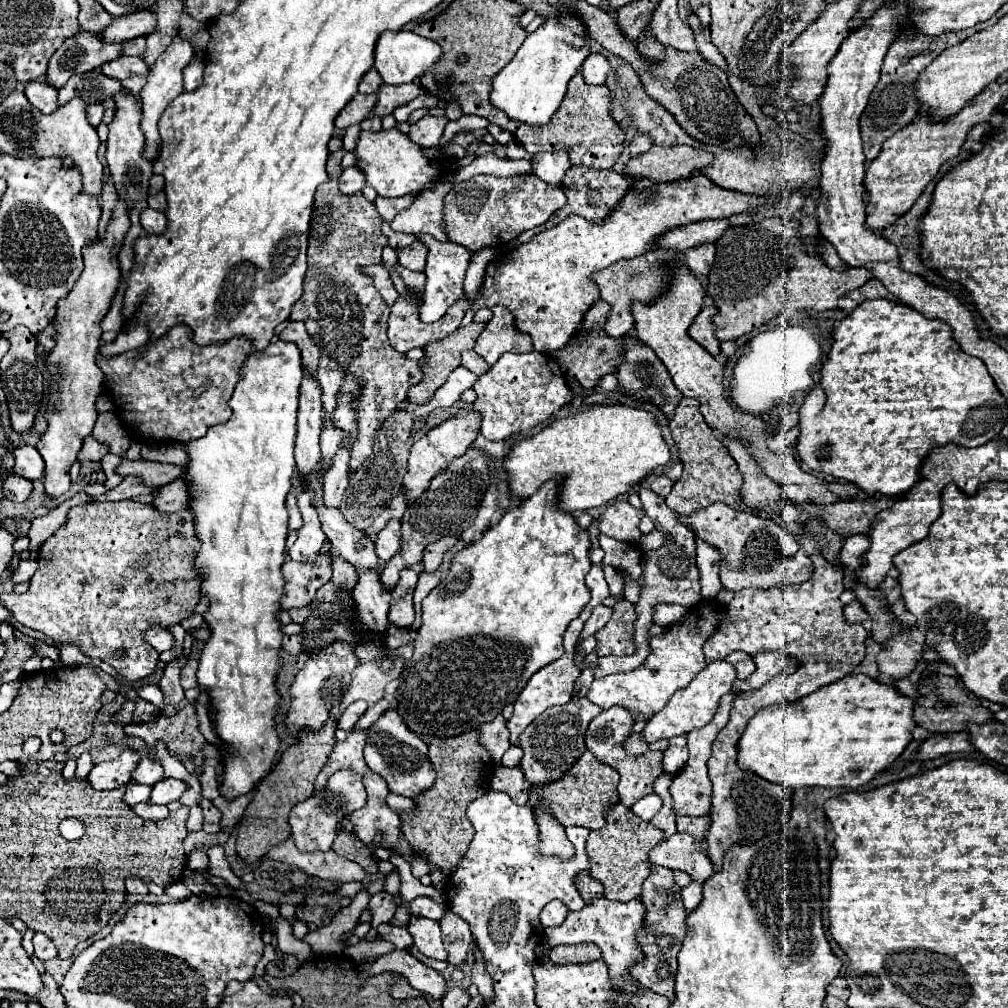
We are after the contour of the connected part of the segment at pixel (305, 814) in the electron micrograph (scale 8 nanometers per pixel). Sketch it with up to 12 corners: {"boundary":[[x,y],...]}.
{"boundary":[[337,771],[289,815],[301,851],[329,851],[365,807],[361,775]]}

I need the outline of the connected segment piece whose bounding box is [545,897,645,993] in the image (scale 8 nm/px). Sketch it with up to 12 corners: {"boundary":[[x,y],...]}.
{"boundary":[[597,897],[545,929],[549,947],[595,943],[619,993],[645,907]]}

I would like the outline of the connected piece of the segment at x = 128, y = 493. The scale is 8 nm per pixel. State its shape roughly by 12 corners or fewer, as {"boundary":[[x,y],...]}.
{"boundary":[[127,477],[119,487],[105,495],[95,501],[123,501],[135,495],[149,495],[155,489]]}

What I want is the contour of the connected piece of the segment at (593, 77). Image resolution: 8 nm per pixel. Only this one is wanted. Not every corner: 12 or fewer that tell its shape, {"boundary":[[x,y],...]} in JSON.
{"boundary":[[589,55],[581,67],[587,85],[603,85],[611,65]]}

